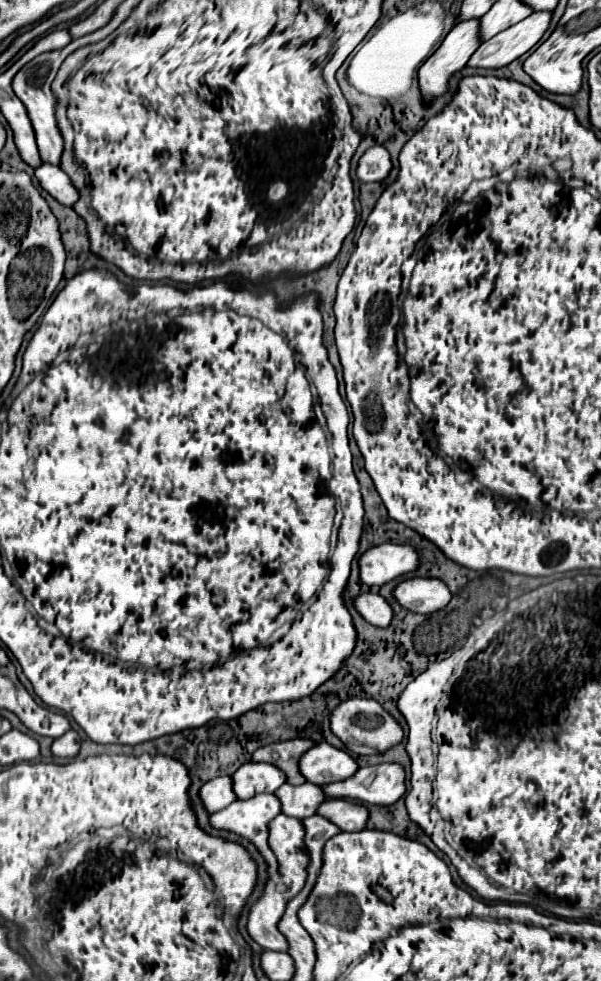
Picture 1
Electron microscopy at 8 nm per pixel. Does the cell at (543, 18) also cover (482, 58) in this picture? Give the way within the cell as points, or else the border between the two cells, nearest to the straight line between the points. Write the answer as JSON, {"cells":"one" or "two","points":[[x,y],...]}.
{"cells":"one","points":[[489,60]]}

